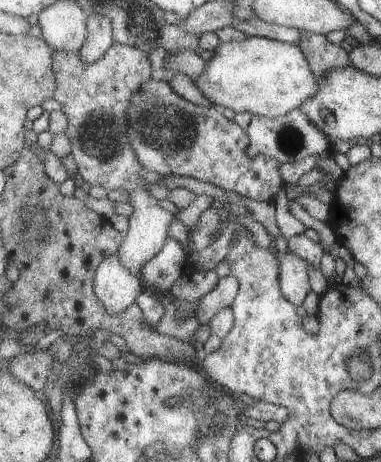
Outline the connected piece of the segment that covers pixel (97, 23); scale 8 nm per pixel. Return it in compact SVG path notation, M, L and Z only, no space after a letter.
M91 14L88 20L88 33L85 44L79 54L83 64L97 64L99 58L105 56L105 52L113 46L116 40L113 36L113 24L111 19L103 14Z

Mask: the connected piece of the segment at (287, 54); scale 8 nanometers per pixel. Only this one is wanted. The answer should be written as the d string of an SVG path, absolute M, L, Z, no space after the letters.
M248 36L245 40L221 43L208 63L207 72L197 78L196 85L209 100L236 114L251 113L267 118L283 116L299 108L319 90L318 77L298 44Z

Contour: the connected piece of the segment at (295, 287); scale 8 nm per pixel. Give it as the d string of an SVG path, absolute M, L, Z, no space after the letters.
M278 252L279 272L281 272L281 288L283 296L287 297L295 306L301 306L303 300L311 292L311 282L307 274L309 266L304 259L297 257L293 252Z

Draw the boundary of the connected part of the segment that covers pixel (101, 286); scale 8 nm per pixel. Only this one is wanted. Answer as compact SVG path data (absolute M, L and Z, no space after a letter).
M119 253L103 260L95 274L95 292L99 302L107 308L107 312L121 314L129 308L134 308L137 296L145 290L141 279L133 276L119 260Z

